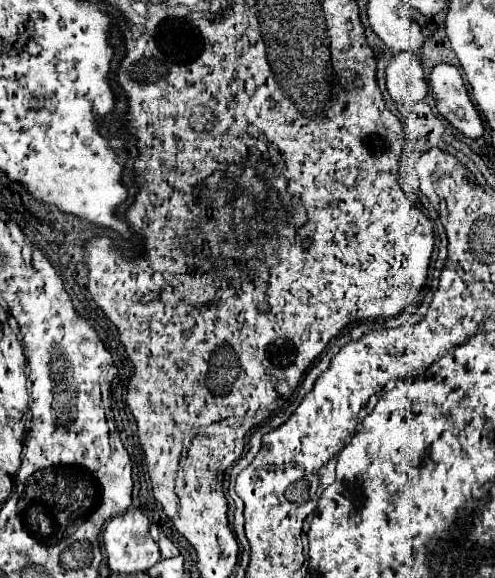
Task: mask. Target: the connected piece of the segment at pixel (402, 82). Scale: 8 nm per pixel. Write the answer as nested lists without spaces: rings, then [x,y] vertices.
[[[395,53],[387,63],[387,91],[395,103],[415,103],[427,97],[427,81],[415,53]]]

